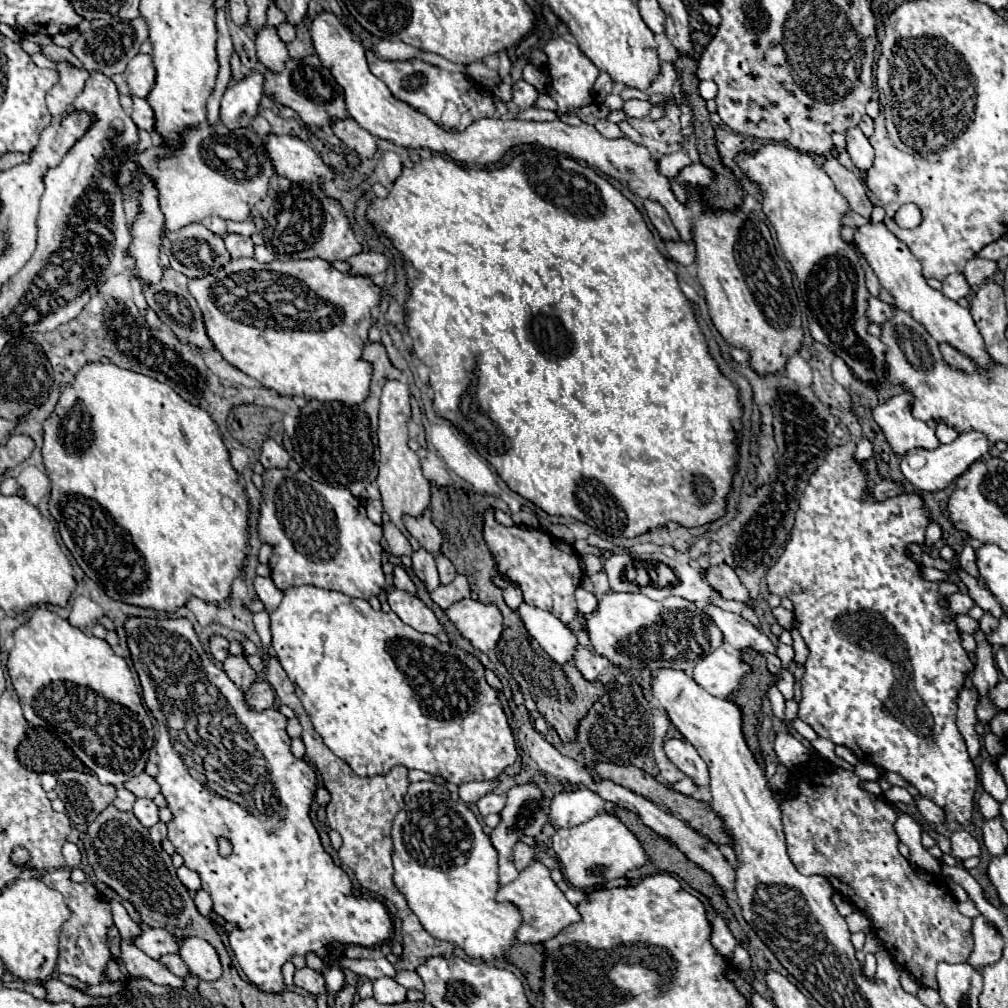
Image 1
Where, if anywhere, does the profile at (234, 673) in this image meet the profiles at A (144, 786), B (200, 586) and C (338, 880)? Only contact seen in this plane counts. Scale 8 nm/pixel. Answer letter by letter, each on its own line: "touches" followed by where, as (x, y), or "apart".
A: apart
B: apart
C: touches (231, 680)

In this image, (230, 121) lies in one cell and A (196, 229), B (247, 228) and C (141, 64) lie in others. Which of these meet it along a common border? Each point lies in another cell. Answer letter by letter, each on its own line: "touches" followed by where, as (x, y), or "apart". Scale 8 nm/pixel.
A: apart
B: apart
C: apart

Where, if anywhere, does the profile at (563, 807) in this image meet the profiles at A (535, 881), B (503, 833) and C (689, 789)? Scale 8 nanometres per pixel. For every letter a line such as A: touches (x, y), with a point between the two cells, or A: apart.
A: apart
B: touches (547, 815)
C: apart

